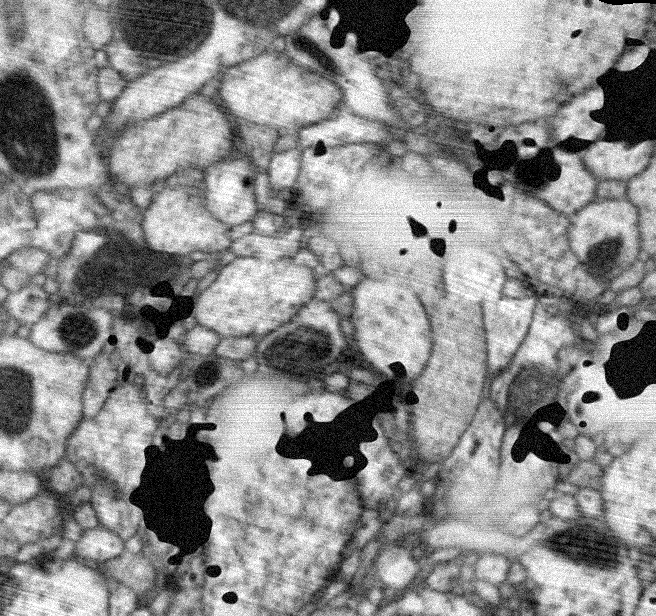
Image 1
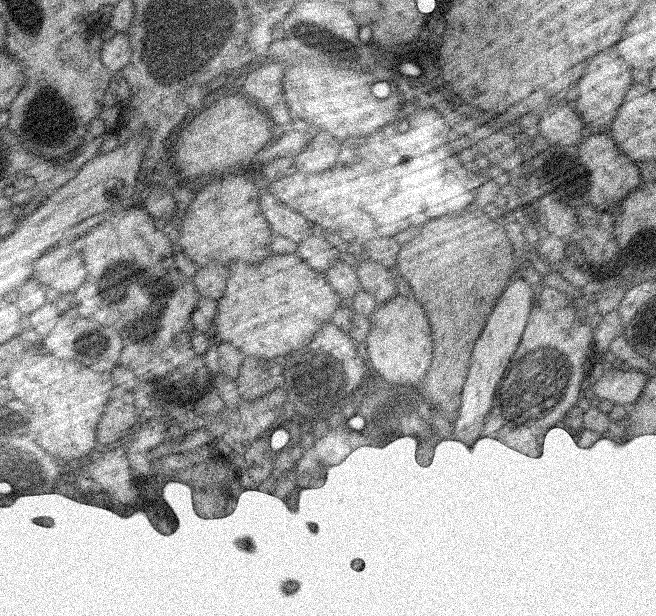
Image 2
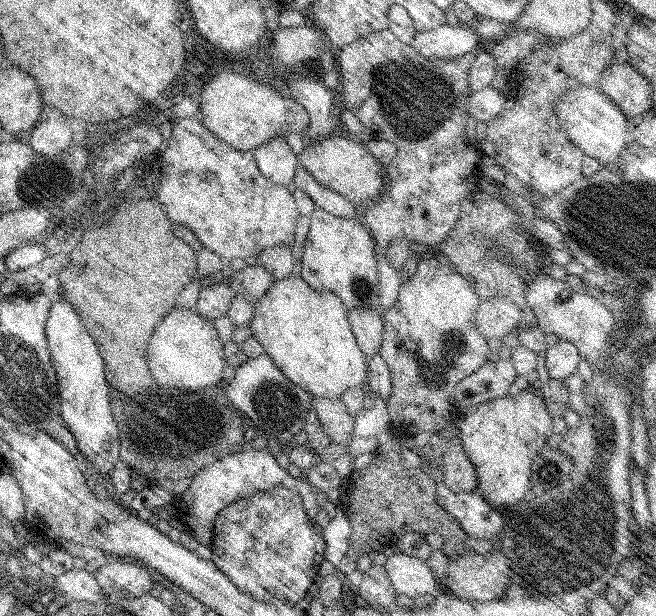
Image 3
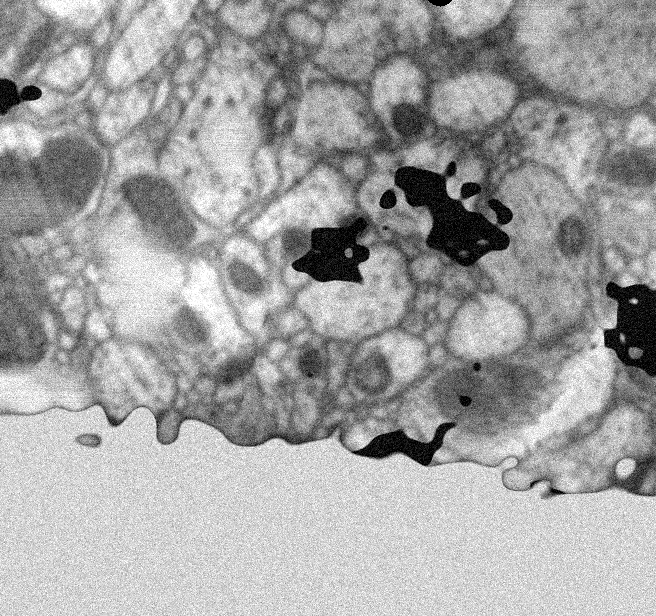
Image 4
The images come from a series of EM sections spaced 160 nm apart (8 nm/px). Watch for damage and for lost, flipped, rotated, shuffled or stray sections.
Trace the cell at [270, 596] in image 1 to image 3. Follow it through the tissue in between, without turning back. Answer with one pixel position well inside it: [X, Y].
[263, 541]

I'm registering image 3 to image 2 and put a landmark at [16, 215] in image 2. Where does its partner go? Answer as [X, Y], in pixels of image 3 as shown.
[563, 275]

